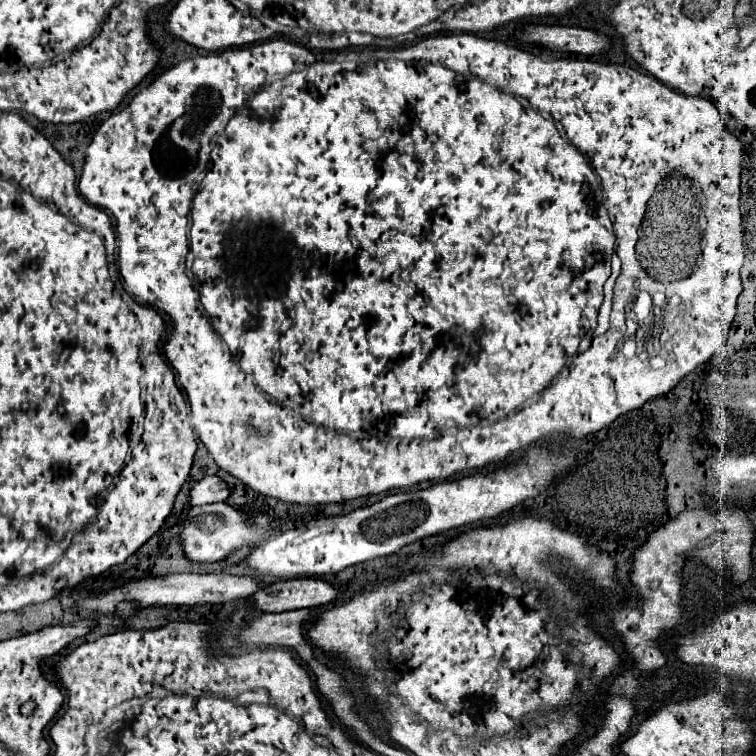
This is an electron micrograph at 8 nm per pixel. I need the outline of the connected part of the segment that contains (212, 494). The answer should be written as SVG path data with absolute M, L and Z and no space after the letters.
M207 476L207 478L203 478L201 482L197 482L193 486L189 502L193 506L213 504L213 502L225 502L231 496L231 490L233 490L233 486L229 486L219 476Z

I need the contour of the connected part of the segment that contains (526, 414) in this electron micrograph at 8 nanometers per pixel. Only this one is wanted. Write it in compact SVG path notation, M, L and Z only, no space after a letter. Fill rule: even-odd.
M451 34L451 36L437 36L437 38L423 38L423 39L421 39L421 40L420 40L420 41L418 41L418 42L417 42L417 43L415 43L415 44L414 44L414 45L412 45L412 46L411 46L411 47L410 47L410 48L409 48L409 47L410 47L410 46L408 46L408 48L407 48L407 47L401 47L401 48L403 48L403 50L399 50L399 49L401 49L401 48L394 48L394 49L378 49L378 50L375 50L375 60L373 60L373 58L367 58L367 54L365 54L365 52L345 52L345 54L341 54L341 56L337 56L337 58L335 58L335 56L333 56L333 58L331 58L331 60L329 60L329 62L323 62L323 60L321 60L321 62L315 62L315 60L317 60L317 56L315 56L315 54L313 54L313 52L311 52L311 50L309 50L309 49L308 49L308 48L307 48L307 47L306 47L306 46L304 46L304 45L302 45L302 44L301 44L301 43L300 43L300 44L299 44L299 43L296 43L296 42L291 42L291 40L267 40L267 42L263 42L263 43L261 43L261 44L253 44L253 46L245 46L245 48L231 48L231 50L225 50L225 52L223 52L223 54L209 54L209 56L197 56L197 58L189 58L189 60L183 60L183 62L181 62L181 64L177 64L177 66L173 66L173 68L171 68L171 70L167 70L167 72L165 72L165 74L161 74L161 76L159 76L159 78L157 78L157 80L155 80L155 82L153 82L153 84L149 84L149 86L147 86L147 88L143 88L143 90L141 90L141 92L139 92L139 94L137 94L137 96L135 96L135 97L134 97L134 98L133 98L133 100L132 100L132 101L131 101L131 102L130 102L130 103L129 103L129 106L125 106L125 108L123 108L123 110L119 110L119 112L115 112L115 114L113 114L113 116L109 116L109 118L107 118L107 120L105 120L105 122L103 122L103 124L101 124L101 128L99 128L99 130L97 130L97 132L95 132L95 136L93 136L93 140L91 140L91 144L89 144L89 148L87 148L87 156L85 156L85 164L83 164L83 174L81 174L81 178L79 178L79 192L81 192L81 194L83 194L83 198L85 198L85 200L87 200L87 202L89 202L89 204L93 204L93 206L97 206L97 208L103 208L103 210L107 210L107 212L109 212L109 214L111 214L111 216L113 216L113 218L115 218L115 224L117 224L117 246L119 246L119 260L117 260L117 264L119 264L119 270L121 270L121 276L123 276L123 284L125 284L125 290L127 290L127 292L129 292L129 294L131 294L131 296L135 296L135 300L137 300L137 302L139 302L139 304L149 304L149 306L153 306L153 308L159 308L159 310L163 310L163 312L165 312L165 314L167 314L167 316L169 316L169 318L171 318L171 322L173 322L173 334L171 334L171 336L169 336L169 338L167 338L167 342L165 342L165 346L163 346L163 348L165 348L165 356L167 356L167 360L169 360L169 364L171 364L171 366L173 366L173 368L175 368L175 370L177 370L177 378L179 378L179 382L181 382L181 386L183 386L183 390L185 390L185 392L187 392L187 398L189 398L189 406L191 406L191 422L193 422L193 426L195 426L195 430L197 430L197 434L199 434L199 438L201 438L201 442L203 442L203 444L205 444L205 446L207 446L207 450L209 450L209 454L211 454L211 456L213 456L213 460L215 460L215 462L217 462L217 466L219 466L219 468L221 468L221 470L227 470L227 472L229 472L229 474L233 474L233 476L235 476L235 478L239 478L239 480L241 480L241 482L245 482L245 484L247 484L247 486L251 486L251 488L253 488L253 490L255 490L255 492L261 492L261 494L265 494L265 496L273 496L273 498L279 498L279 500L285 500L285 502L295 502L295 504L329 504L329 502L341 502L341 500L353 500L353 498L359 498L359 496L369 496L369 494L379 494L379 492L385 492L385 490L393 490L393 488L405 488L405 486L411 486L411 484L417 484L417 482L423 482L423 480L445 480L445 478L449 478L449 476L451 476L451 474L457 474L457 472L469 472L469 470L475 470L475 468L483 468L483 466L487 466L487 464L493 464L493 462L505 462L505 460L507 460L507 458L509 458L509 454L511 454L511 452L517 452L517 450L521 450L521 448L527 448L527 446L533 446L533 444L539 444L539 442L545 442L545 440L553 440L553 438L561 438L561 440L563 440L563 438L583 438L583 436L587 436L587 434L591 434L591 432L597 432L597 430L601 430L601 428L603 428L603 426L607 426L607 424L611 424L611 422L613 422L613 420L615 420L615 418L619 418L619 416L621 416L621 414L627 414L627 412L629 412L629 410L635 410L635 408L639 408L639 406L643 406L643 404L645 404L645 402L647 402L647 400L651 400L651 398L655 398L655 396L661 396L661 394L667 394L667 392L669 392L669 390L671 390L671 388L675 388L675 386L677 386L677 382L679 382L679 380L681 380L681 378L683 378L683 376L687 376L687 374L689 374L689 372L693 372L693 370L695 370L695 368L697 368L697 366L699 366L699 364L703 364L703 362L707 362L707 360L709 360L709 358L711 358L711 356L713 356L713 354L715 354L715 350L717 350L717 348L719 348L719 346L723 346L723 344L725 344L725 342L727 342L727 336L729 336L729 330L731 330L731 324L733 324L733 318L735 318L735 314L737 314L737 298L739 298L739 294L741 294L741 278L739 278L739 270L741 270L741 266L743 266L743 242L741 242L741 212L739 212L739 198L741 198L741 162L743 162L743 146L741 146L741 142L739 142L739 138L737 138L737 136L735 136L735 134L731 134L731 132L729 132L729 130L727 130L727 126L725 126L725 118L723 118L723 114L721 114L721 112L719 112L719 110L717 110L717 106L715 106L715 104L713 104L713 102L711 102L711 100L707 100L707 98L699 98L699 96L685 96L685 94L681 94L681 92L677 92L677 90L673 90L673 88L669 88L669 86L667 86L667 84L663 84L663 82L661 82L661 80L657 80L657 78L655 78L655 76L651 76L651 74L643 74L643 72L639 72L639 70L635 70L635 68L631 68L631 66L625 66L625 64L601 64L601 62L597 62L597 61L593 61L593 60L592 60L592 59L589 59L589 60L588 60L588 59L582 59L582 58L580 58L580 59L579 59L579 58L576 58L576 57L572 57L572 58L560 58L560 59L556 59L556 60L549 60L549 62L545 62L545 60L541 60L541 58L539 58L539 56L536 56L536 55L534 55L534 54L531 54L531 52L525 52L525 50L519 50L519 48L513 48L513 46L507 46L507 44L503 44L503 42L497 42L497 40L485 40L485 38L479 38L479 36L475 36L475 34L463 34L463 36L461 36L461 34ZM513 96L515 96L515 98L523 98L523 100L527 100L527 102L529 102L529 104L531 104L531 106L533 106L533 108L535 108L535 110L539 110L539 112L543 112L543 114L549 114L549 116L551 116L551 118L553 118L553 120L557 120L557 122L559 122L559 120L561 120L561 124L563 124L563 128L565 128L565 134L567 134L567 138L569 138L569 140L571 140L571 142L573 142L573 144L569 144L569 142L567 142L567 140L563 140L563 138L561 138L561 136L559 136L559 132L557 132L557 128L555 128L555 124L553 124L553 122L551 122L551 120L547 120L547 118L543 118L543 116L541 116L541 114L539 114L539 112L535 112L535 110L533 110L533 108L531 108L531 106L529 106L529 104L525 104L525 102L521 102L521 100L515 100L515 98L513 98ZM217 136L221 136L221 138L219 138L219 142L217 142L217 146L215 146L215 148L213 148L213 150L211 150L211 144L213 144L213 142L215 142L215 140L217 140ZM591 168L593 168L593 170L595 170L595 172L597 172L597 176L599 176L599 178L601 178L601 184L603 184L603 196L601 196L601 190L599 190L599 186L601 186L601 184L599 184L599 178L597 178L597 176L595 176L595 172L593 172L593 170L591 170ZM191 200L193 200L193 216L191 216L191 230L189 230L189 238L191 238L191 252L193 252L193 256L195 256L195 260L193 260L193 266L191 266L191 270L193 270L193 274L195 274L195 280L191 280L191 278L189 278L189 274L187 274L187 254L189 254L189 238L187 238L187 226L189 226L189 218L187 218L187 214L189 214L189 208L191 208ZM613 244L615 244L615 254L617 254L617 256L619 256L619 258L621 258L621 264L623 264L623 268L621 268L621 274L619 274L619 278L617 278L617 282L615 282L615 292L617 292L617 296L615 296L615 300L613 300L613 314L611 314L611 326L609 326L609 330L607 330L607 332L605 332L605 334L601 334L601 336L597 336L597 338L595 338L595 337L593 337L593 330L595 330L595 326L597 326L597 312L599 312L599 306L601 306L601 302L603 302L603 284L605 284L605 282L607 282L607 280L609 280L609 276L611 276L611 254L613 254ZM527 268L541 268L541 272L537 272L537 278L529 278L529 276L527 276ZM639 274L641 274L641 290L647 290L647 292L646 292L646 291L640 291L640 292L639 292L639 293L638 293L638 295L637 295L637 297L636 297L636 299L635 299L635 300L634 300L634 302L633 302L633 313L634 313L634 314L636 314L636 317L637 317L637 314L642 314L642 312L643 312L643 310L644 310L644 311L648 311L648 310L651 310L651 311L652 311L652 314L654 314L654 316L653 316L653 318L652 318L652 319L657 319L657 320L659 320L659 319L664 319L664 321L666 321L666 322L664 322L664 326L663 326L663 327L660 327L660 328L661 328L661 330L662 330L662 331L661 331L661 334L660 334L660 336L659 336L659 342L660 342L660 345L661 345L661 354L663 354L663 358L665 358L665 368L662 368L662 365L661 365L661 366L659 366L659 364L661 364L661 363L662 363L662 360L663 360L663 359L661 359L661 360L660 360L660 359L659 359L659 360L654 360L654 362L655 362L655 370L653 370L653 368L651 368L651 366L649 366L649 364L645 364L645 362L641 362L641 360L639 360L639 358L636 358L636 355L635 355L635 358L634 358L634 357L633 357L633 358L625 358L625 356L623 356L623 352L621 352L621 344L623 344L623 338L625 338L625 314L623 314L623 296L621 296L621 276L633 276L633 278L635 278L635 282L637 282L637 278L639 278Z

